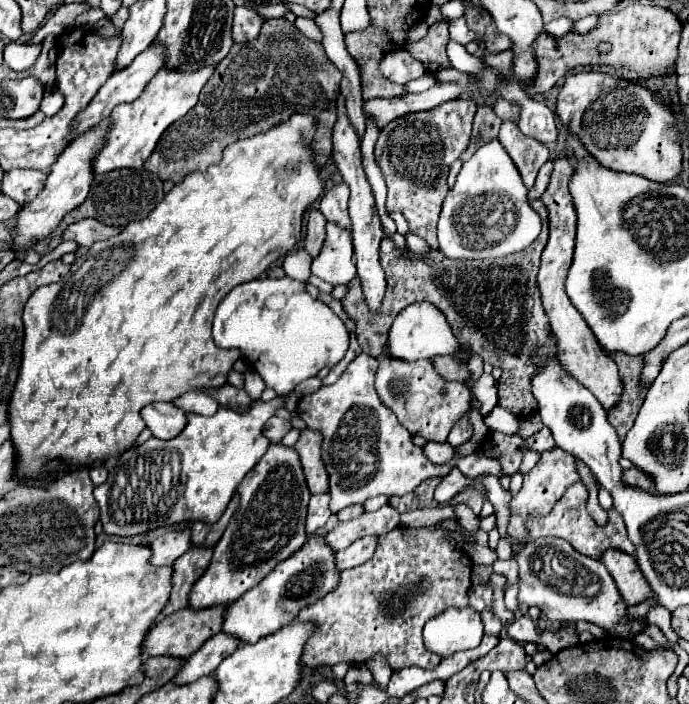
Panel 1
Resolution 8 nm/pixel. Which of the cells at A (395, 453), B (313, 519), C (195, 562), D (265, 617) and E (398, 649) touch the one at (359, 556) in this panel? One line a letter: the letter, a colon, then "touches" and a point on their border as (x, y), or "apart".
A: apart
B: apart
C: apart
D: touches (335, 562)
E: touches (366, 560)

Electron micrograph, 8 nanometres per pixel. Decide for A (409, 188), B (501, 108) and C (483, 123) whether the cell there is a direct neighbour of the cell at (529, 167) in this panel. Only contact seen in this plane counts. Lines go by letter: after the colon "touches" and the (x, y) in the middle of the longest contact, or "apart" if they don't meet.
A: apart
B: touches (509, 118)
C: touches (498, 128)

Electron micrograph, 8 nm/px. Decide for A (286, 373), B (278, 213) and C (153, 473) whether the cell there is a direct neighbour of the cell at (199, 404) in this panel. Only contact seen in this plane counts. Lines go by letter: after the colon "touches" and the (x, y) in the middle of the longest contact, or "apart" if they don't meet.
A: apart
B: touches (183, 393)
C: touches (202, 414)

